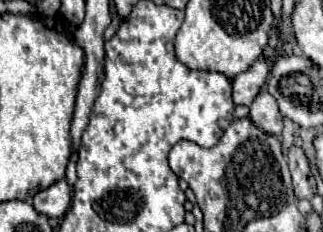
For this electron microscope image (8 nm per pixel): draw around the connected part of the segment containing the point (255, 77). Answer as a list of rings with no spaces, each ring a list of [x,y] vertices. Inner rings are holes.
[[[259,58],[247,72],[241,72],[233,78],[233,102],[249,106],[251,100],[265,86],[269,76],[269,66],[265,58]]]

